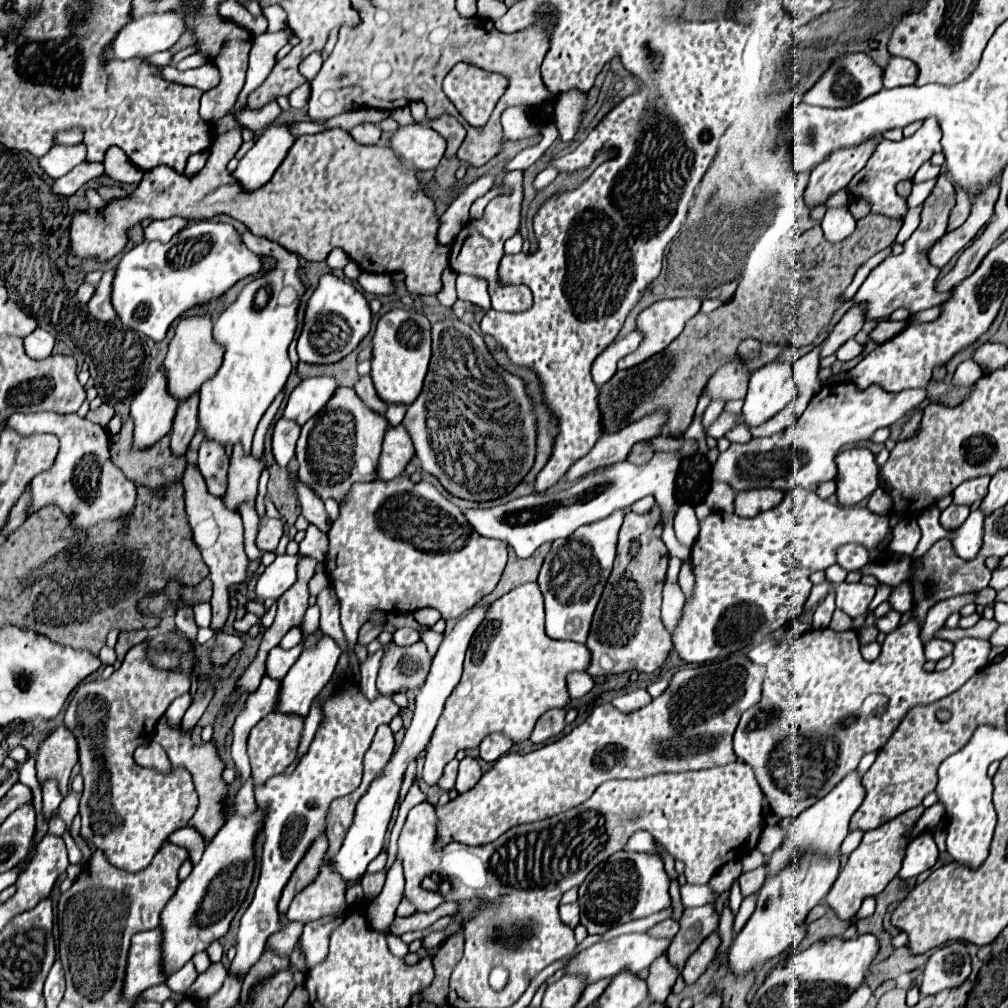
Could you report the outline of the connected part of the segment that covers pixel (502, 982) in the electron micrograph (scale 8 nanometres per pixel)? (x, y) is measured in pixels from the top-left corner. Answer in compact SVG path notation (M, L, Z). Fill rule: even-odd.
M494 968L492 972L490 972L490 986L492 986L492 990L502 990L504 986L506 986L506 982L508 982L508 970L506 968Z

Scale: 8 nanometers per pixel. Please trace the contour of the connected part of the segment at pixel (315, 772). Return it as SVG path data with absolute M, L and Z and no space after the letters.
M344 678L328 696L320 700L322 720L310 744L306 756L298 762L290 776L278 774L268 778L262 786L256 786L256 802L268 808L268 816L264 822L264 854L262 854L262 872L260 882L254 894L252 904L244 912L238 930L236 958L230 966L234 974L244 974L264 952L264 944L270 934L280 930L278 922L278 900L280 894L296 868L296 862L304 858L304 850L312 846L312 842L326 832L326 814L332 800L354 792L362 780L362 760L366 750L372 744L372 738L382 724L390 724L392 718L400 712L400 708L392 702L392 698L378 696L376 700L368 700L360 690L358 682Z

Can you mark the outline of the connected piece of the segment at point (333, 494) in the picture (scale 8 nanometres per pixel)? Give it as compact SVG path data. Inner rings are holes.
M340 386L332 400L302 426L302 434L296 446L298 478L306 486L312 486L312 492L326 502L328 498L342 504L348 496L348 490L354 482L364 482L364 476L358 472L356 462L364 456L378 462L382 438L388 430L388 420L382 414L376 414L360 402L352 388Z

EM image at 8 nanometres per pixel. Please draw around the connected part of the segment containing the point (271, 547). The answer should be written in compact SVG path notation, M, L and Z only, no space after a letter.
M268 518L266 522L262 522L260 530L258 530L258 538L256 538L256 546L262 552L274 552L278 548L278 542L282 538L282 520L272 520Z

